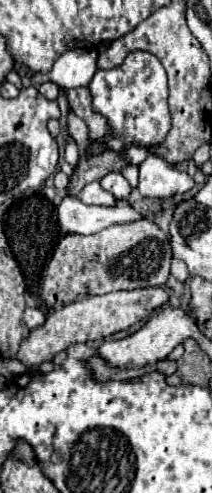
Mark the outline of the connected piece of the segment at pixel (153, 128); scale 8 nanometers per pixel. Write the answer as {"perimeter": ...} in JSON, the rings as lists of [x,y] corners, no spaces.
{"perimeter":[[[130,51],[120,67],[96,71],[88,89],[94,99],[94,109],[108,119],[112,137],[120,137],[126,145],[158,145],[170,131],[166,71],[156,55],[148,51]]]}

